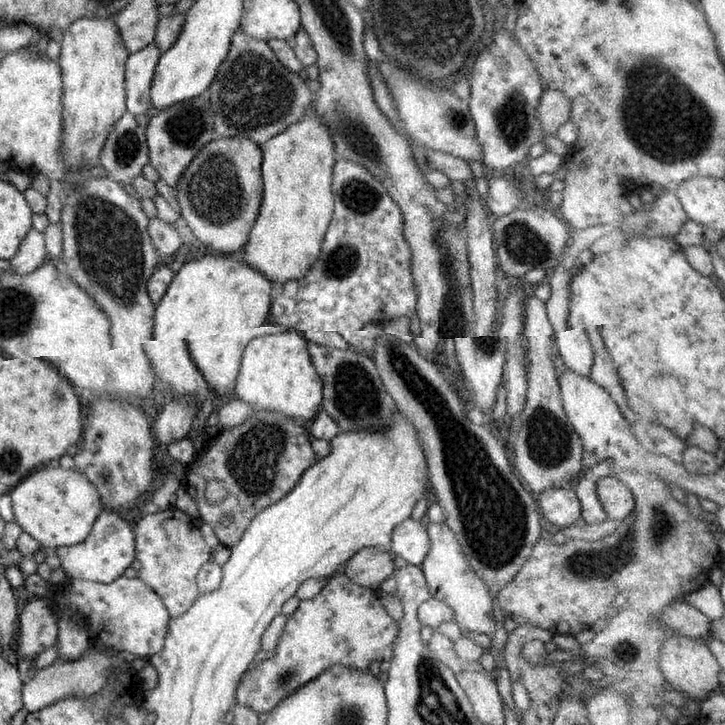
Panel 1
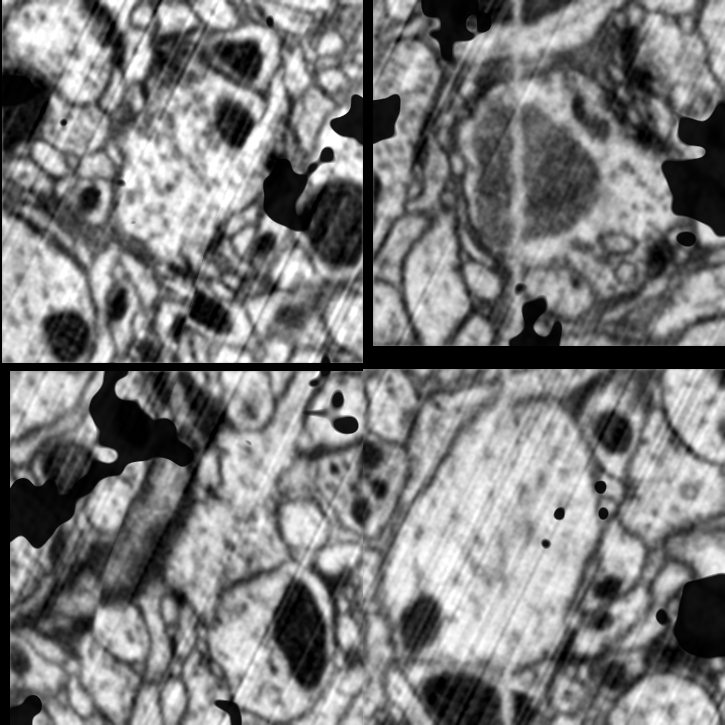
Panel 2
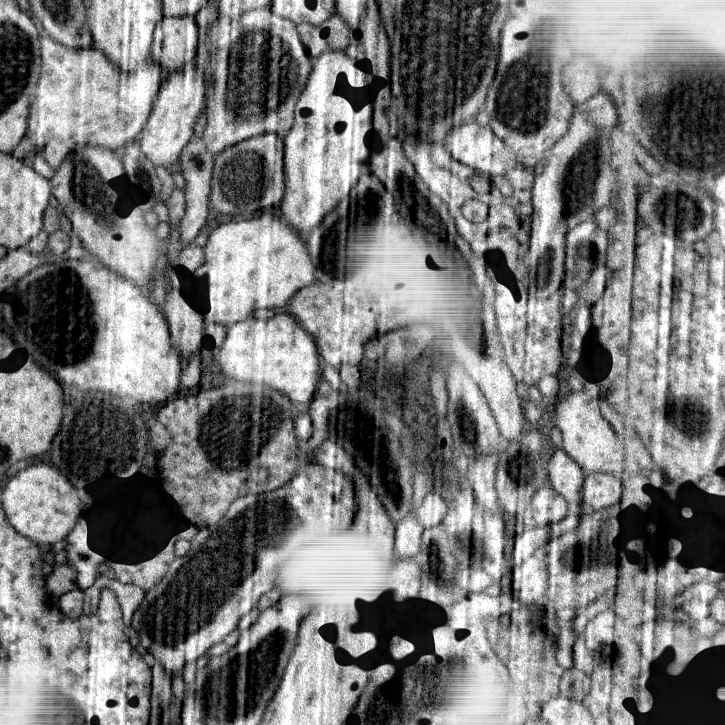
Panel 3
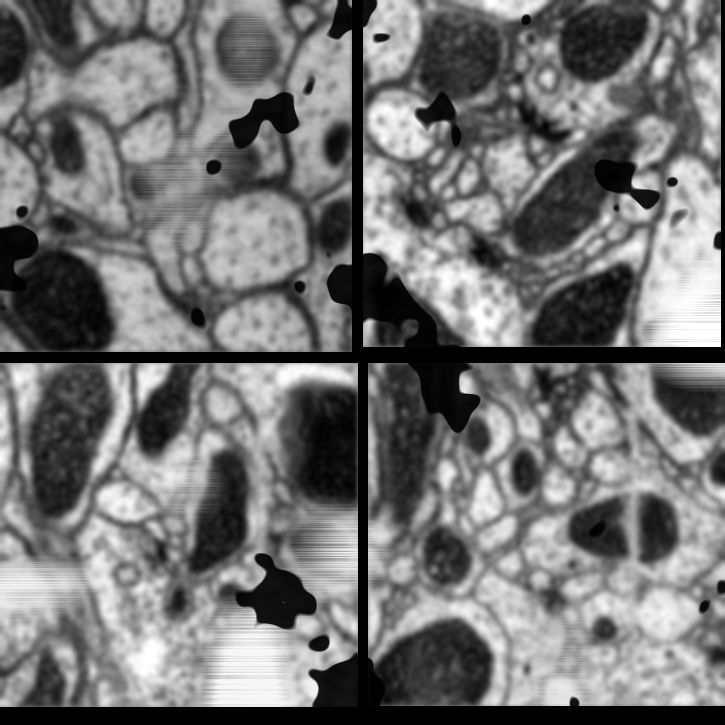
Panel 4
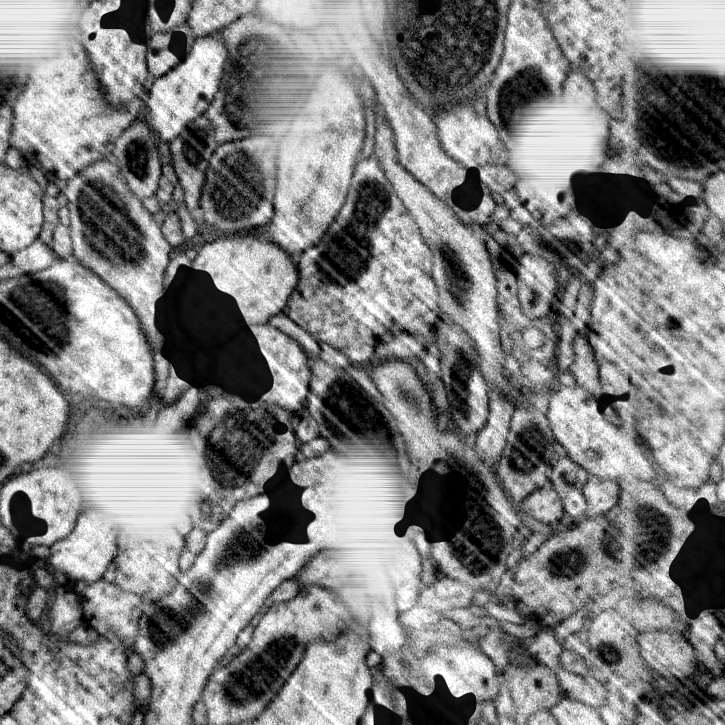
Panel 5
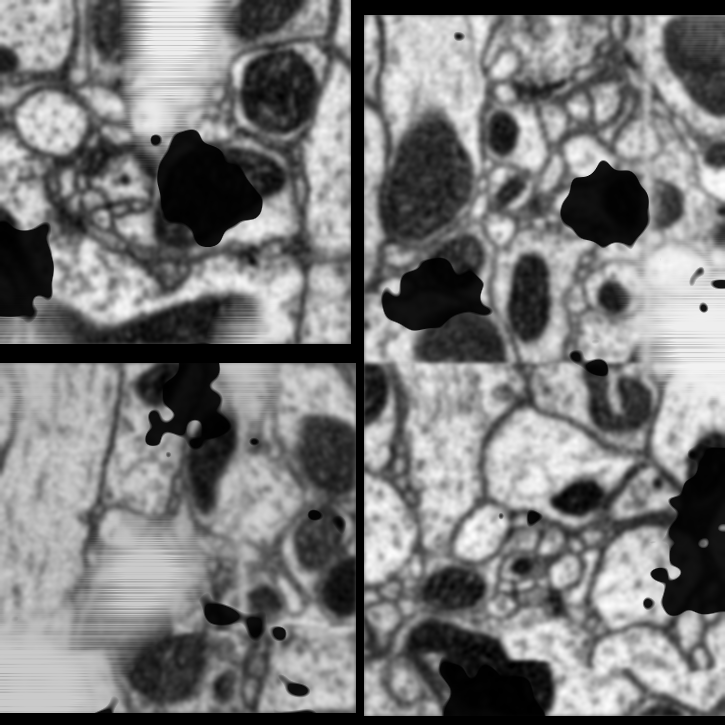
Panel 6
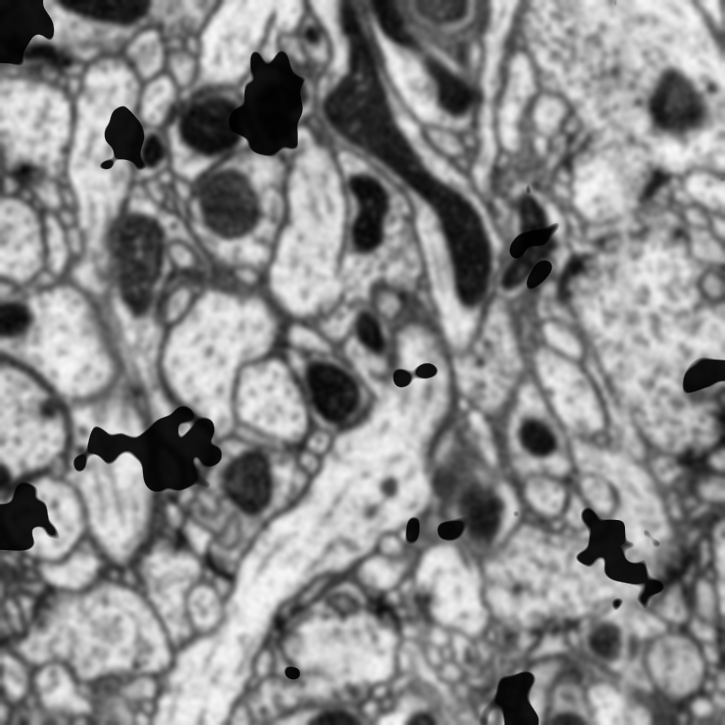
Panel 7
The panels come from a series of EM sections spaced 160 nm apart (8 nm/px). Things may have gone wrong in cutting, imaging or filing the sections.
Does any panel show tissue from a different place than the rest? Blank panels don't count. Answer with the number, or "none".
2

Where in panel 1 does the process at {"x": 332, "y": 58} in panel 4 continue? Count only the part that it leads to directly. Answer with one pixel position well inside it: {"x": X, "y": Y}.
{"x": 298, "y": 167}

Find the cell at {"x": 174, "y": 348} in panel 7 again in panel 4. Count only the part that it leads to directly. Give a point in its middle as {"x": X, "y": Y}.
{"x": 256, "y": 240}

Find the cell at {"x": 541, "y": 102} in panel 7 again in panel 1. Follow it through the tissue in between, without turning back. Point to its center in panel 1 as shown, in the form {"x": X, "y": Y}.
{"x": 554, "y": 110}

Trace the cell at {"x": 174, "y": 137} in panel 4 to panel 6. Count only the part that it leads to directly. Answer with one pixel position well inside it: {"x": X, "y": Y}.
{"x": 481, "y": 536}

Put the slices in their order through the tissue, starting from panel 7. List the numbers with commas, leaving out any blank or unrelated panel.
7, 1, 5, 3, 4, 6

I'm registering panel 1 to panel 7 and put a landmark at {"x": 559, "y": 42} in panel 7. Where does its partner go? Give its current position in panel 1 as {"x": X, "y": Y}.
{"x": 548, "y": 54}

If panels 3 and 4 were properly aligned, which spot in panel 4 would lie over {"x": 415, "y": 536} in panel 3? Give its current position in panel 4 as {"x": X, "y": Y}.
{"x": 420, "y": 517}

